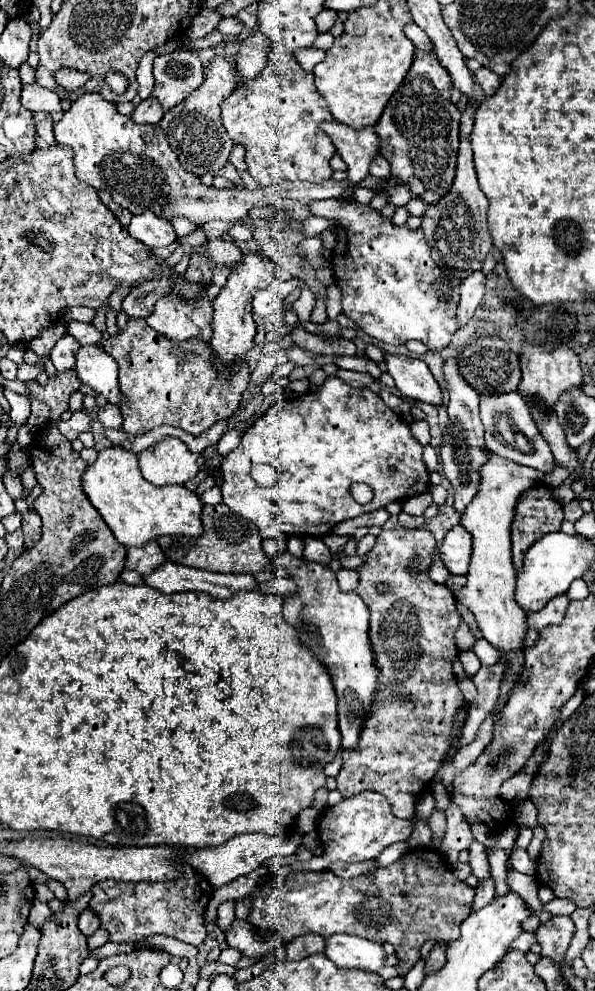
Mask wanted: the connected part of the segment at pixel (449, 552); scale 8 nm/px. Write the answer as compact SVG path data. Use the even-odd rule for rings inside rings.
M454 526L442 546L438 548L440 558L444 560L446 568L452 574L466 574L468 572L468 562L470 562L470 554L472 554L472 538L470 532L464 526Z

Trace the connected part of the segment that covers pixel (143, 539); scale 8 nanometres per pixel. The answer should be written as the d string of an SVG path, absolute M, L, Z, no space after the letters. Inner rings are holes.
M110 446L100 450L96 462L88 466L82 482L90 502L94 504L96 510L100 510L102 518L108 522L116 540L126 548L146 546L150 540L156 540L160 536L174 534L200 538L204 534L202 528L204 502L200 494L188 490L184 484L164 488L150 484L140 474L136 454L122 446Z

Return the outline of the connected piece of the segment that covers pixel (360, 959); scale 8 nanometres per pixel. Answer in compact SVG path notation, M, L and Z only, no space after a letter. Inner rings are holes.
M350 934L328 936L324 954L340 968L378 972L380 968L386 966L386 952L382 944L370 942L360 936L350 936Z

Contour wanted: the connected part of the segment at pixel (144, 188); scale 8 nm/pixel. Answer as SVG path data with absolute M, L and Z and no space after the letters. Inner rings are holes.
M82 94L82 98L72 102L72 108L64 112L64 116L54 124L54 134L56 142L62 146L72 148L74 152L74 166L76 166L76 176L80 182L96 188L96 190L106 190L110 192L112 200L130 210L132 214L144 214L152 212L160 218L172 220L172 218L188 218L194 224L202 226L212 220L224 220L224 222L238 222L248 216L248 210L254 206L266 206L280 196L274 196L274 186L268 188L258 188L258 190L246 190L246 188L228 188L220 190L214 186L202 184L200 176L190 174L174 154L174 150L168 146L166 136L162 134L160 126L156 124L134 124L128 116L122 116L114 104L110 104L106 98L100 94Z

